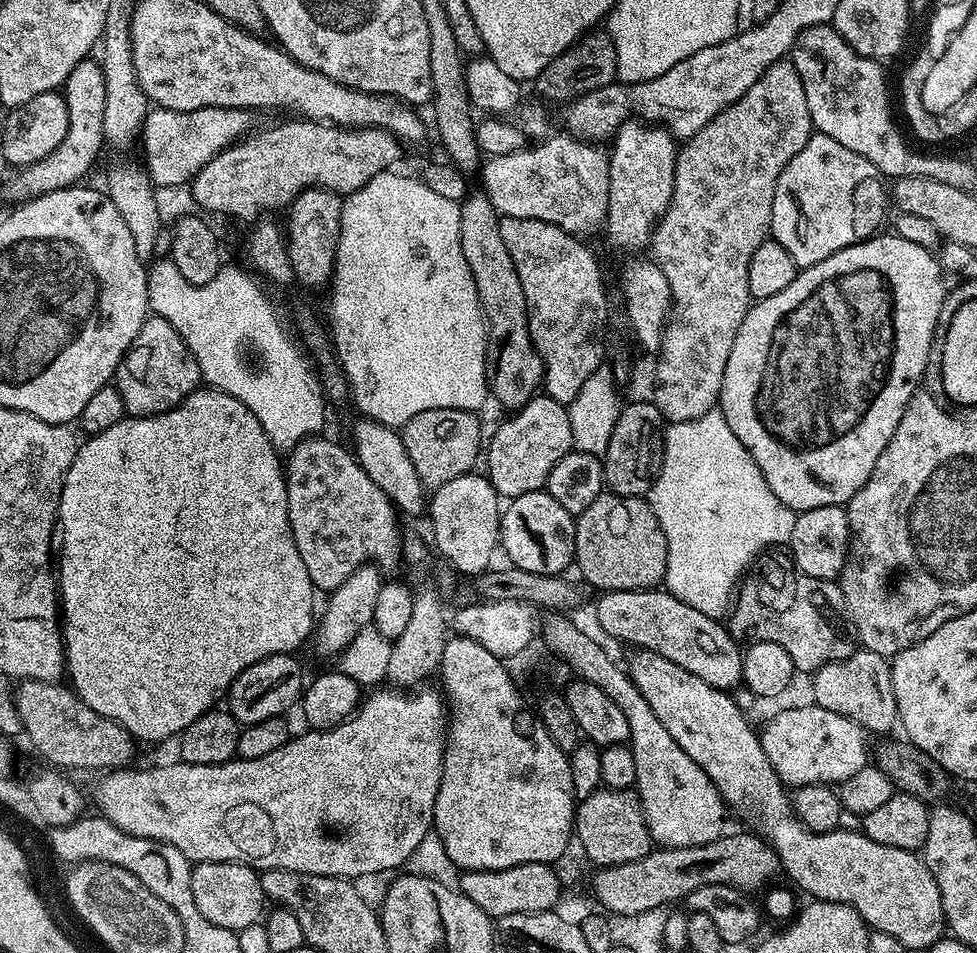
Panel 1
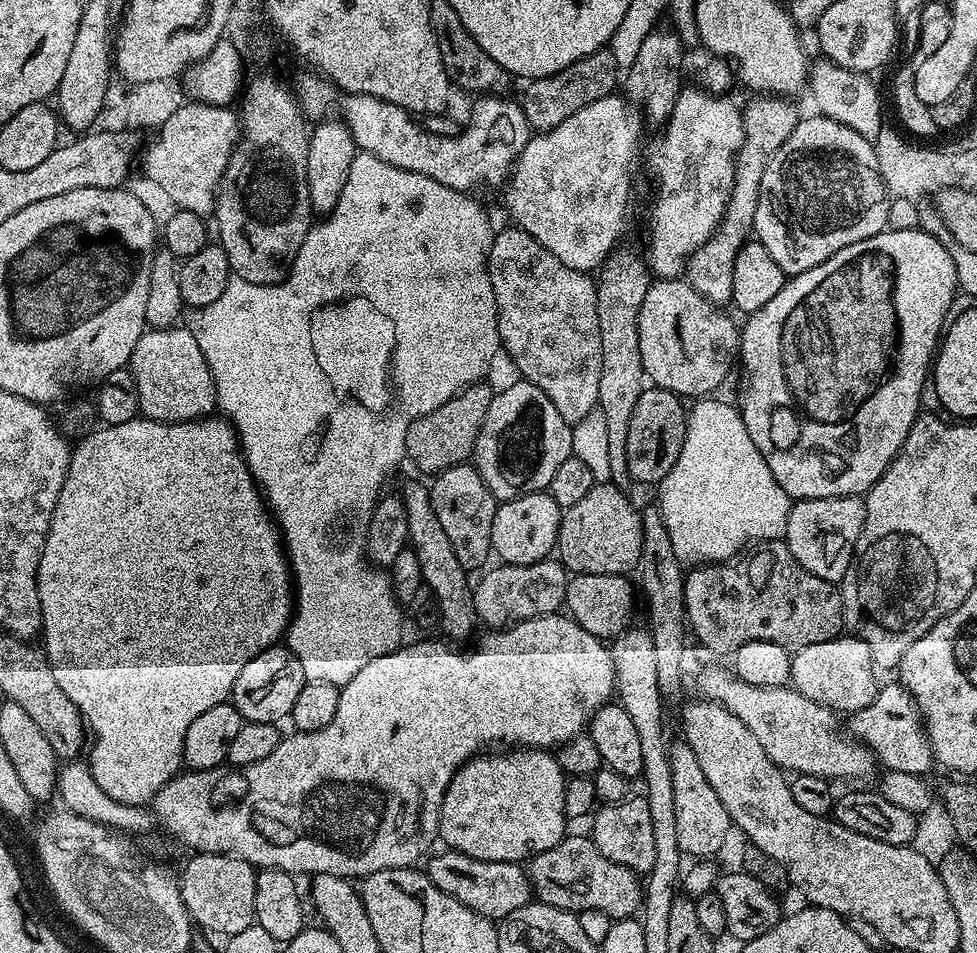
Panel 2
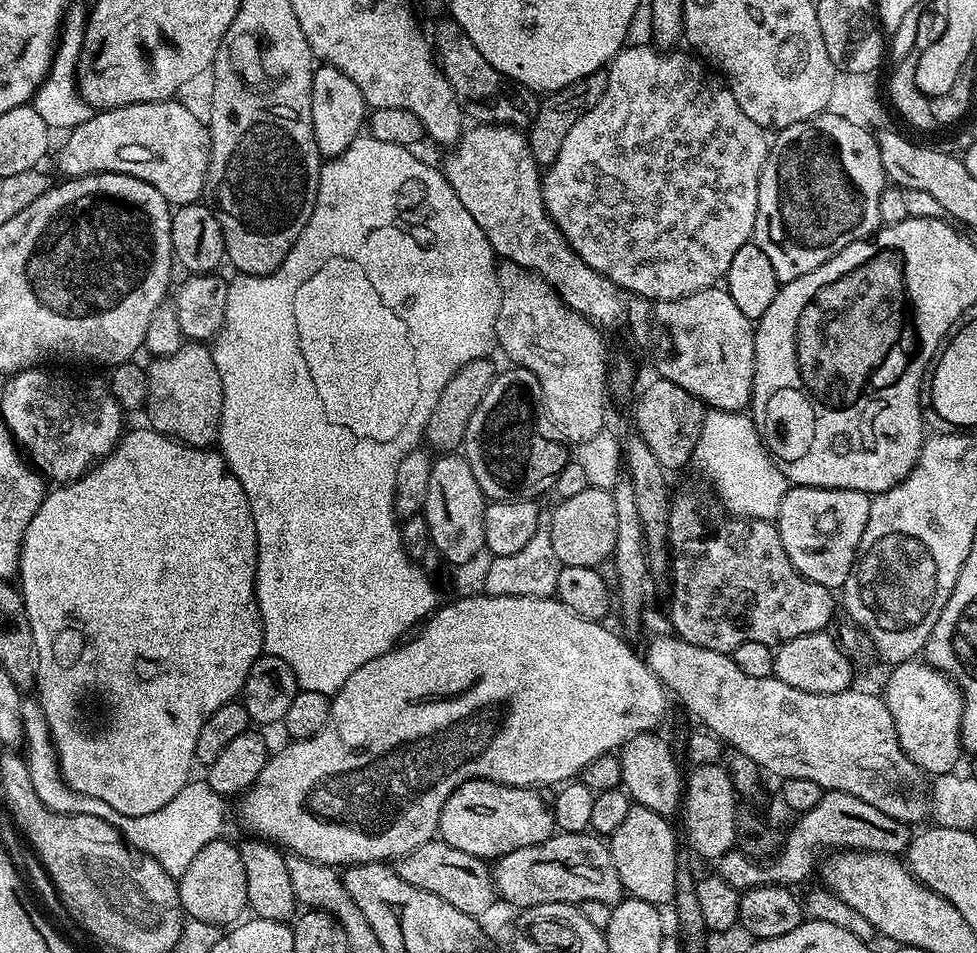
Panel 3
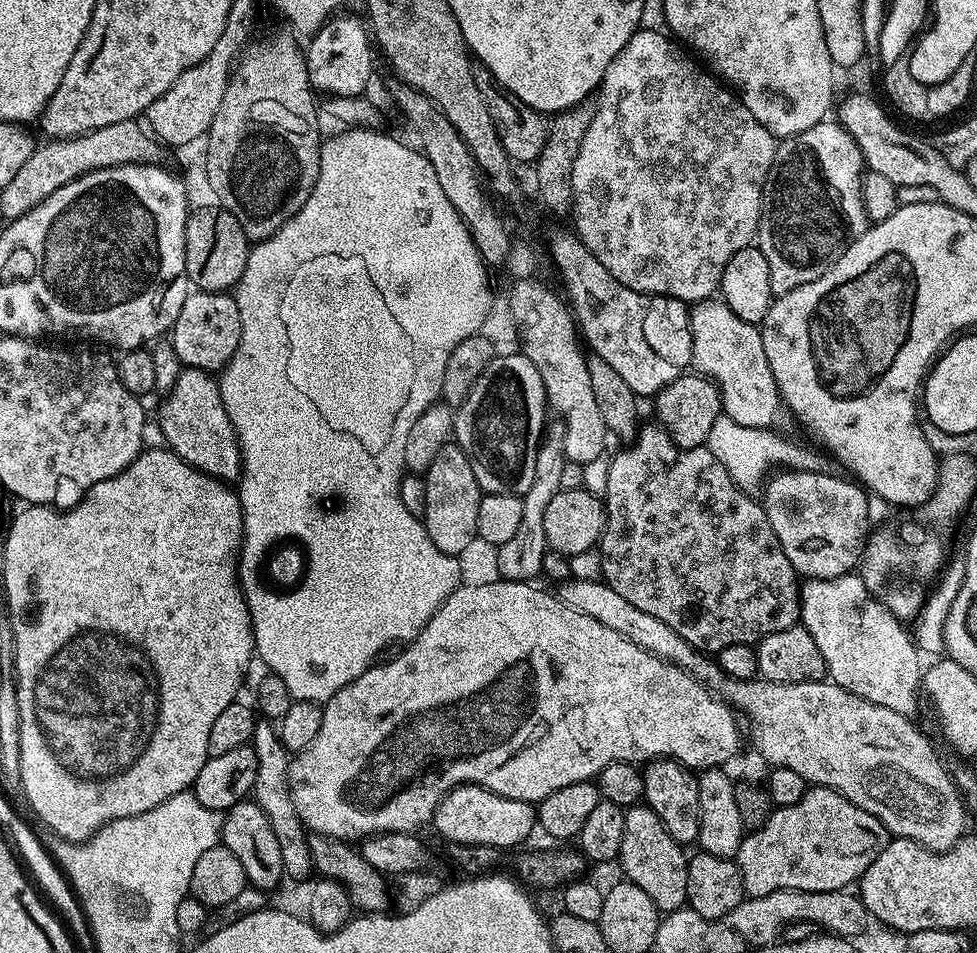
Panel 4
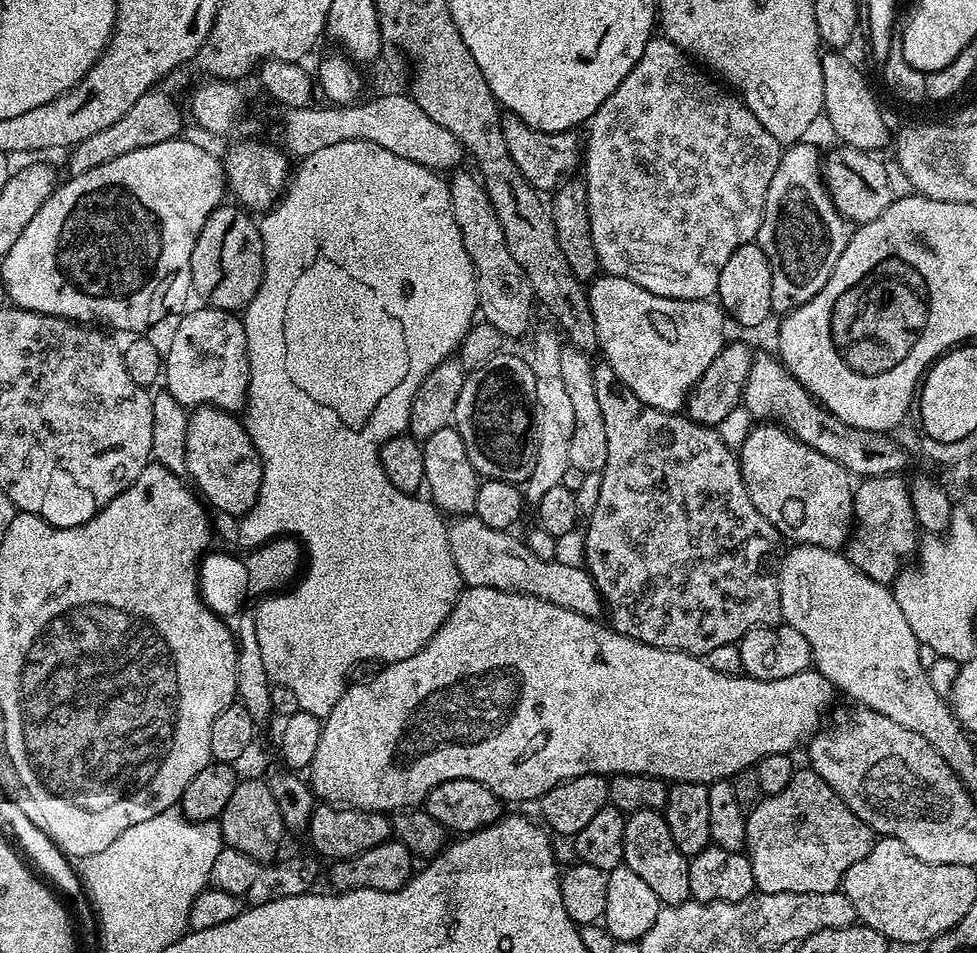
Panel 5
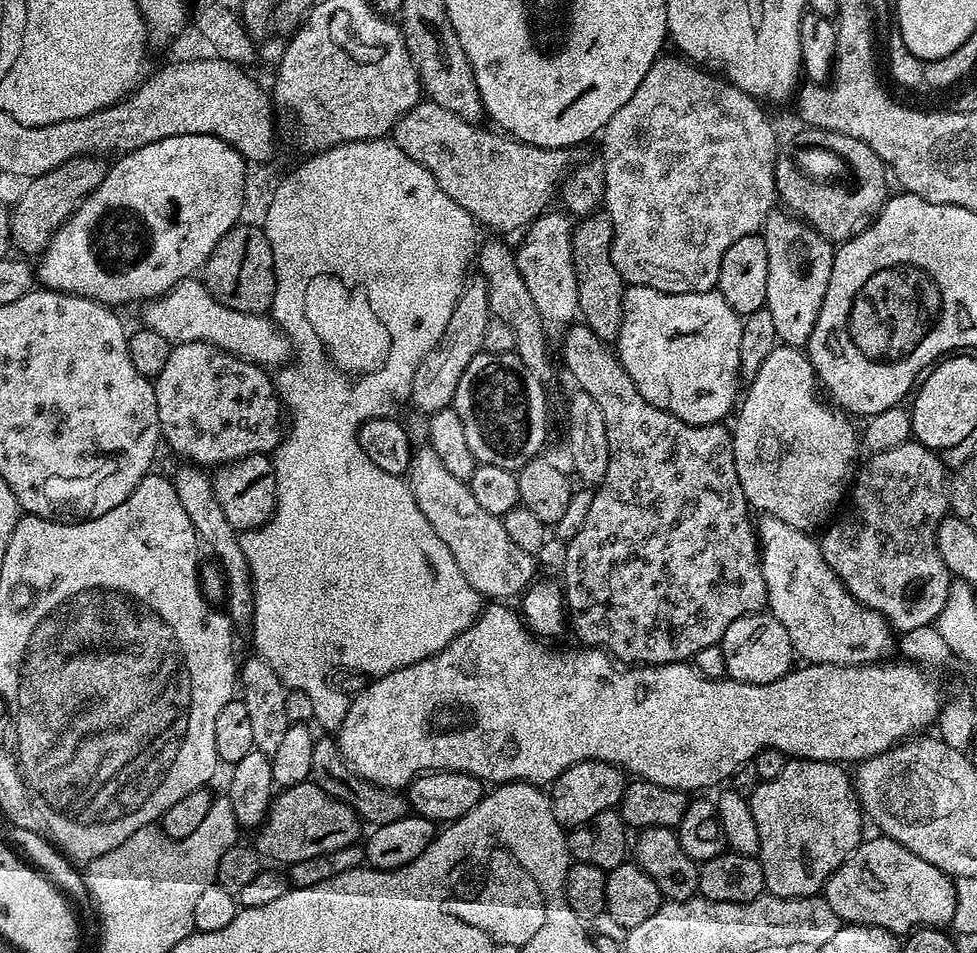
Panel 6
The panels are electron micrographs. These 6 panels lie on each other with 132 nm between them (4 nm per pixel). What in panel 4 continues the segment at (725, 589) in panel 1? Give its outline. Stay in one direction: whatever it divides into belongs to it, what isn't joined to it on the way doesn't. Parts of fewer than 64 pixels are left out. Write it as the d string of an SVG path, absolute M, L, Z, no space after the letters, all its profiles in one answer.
M721 414L714 422L714 427L710 429L706 447L714 454L714 458L718 458L718 462L722 462L722 466L726 466L737 486L749 494L755 493L777 466L794 472L826 474L830 477L845 475L844 466L828 453L815 447L812 449L803 448L800 444L787 444L782 437L775 436L774 432L771 427L741 426L740 423L734 422L734 418Z

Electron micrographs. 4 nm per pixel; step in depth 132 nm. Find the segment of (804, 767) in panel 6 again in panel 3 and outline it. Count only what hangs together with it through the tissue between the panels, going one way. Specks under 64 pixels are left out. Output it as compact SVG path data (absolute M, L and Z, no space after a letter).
M825 791L818 806L799 813L795 820L796 825L789 830L772 865L759 864L758 861L743 856L739 850L733 850L714 861L715 875L726 878L726 882L730 882L730 886L737 890L771 884L795 886L794 884L802 883L811 872L813 875L821 859L820 848L900 854L907 849L910 839L909 825L903 824L898 818L890 818L890 814L882 814L882 810L870 806L870 802L862 802L862 798L854 798L854 794L845 792Z

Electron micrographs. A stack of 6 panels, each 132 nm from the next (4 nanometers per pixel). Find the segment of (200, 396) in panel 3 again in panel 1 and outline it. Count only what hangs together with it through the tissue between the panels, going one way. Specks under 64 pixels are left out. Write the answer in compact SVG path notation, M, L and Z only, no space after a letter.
M152 314L145 320L138 338L126 350L122 362L116 367L116 389L122 394L124 411L128 416L157 416L169 412L174 406L201 387L198 362L182 342L178 330L162 317Z

